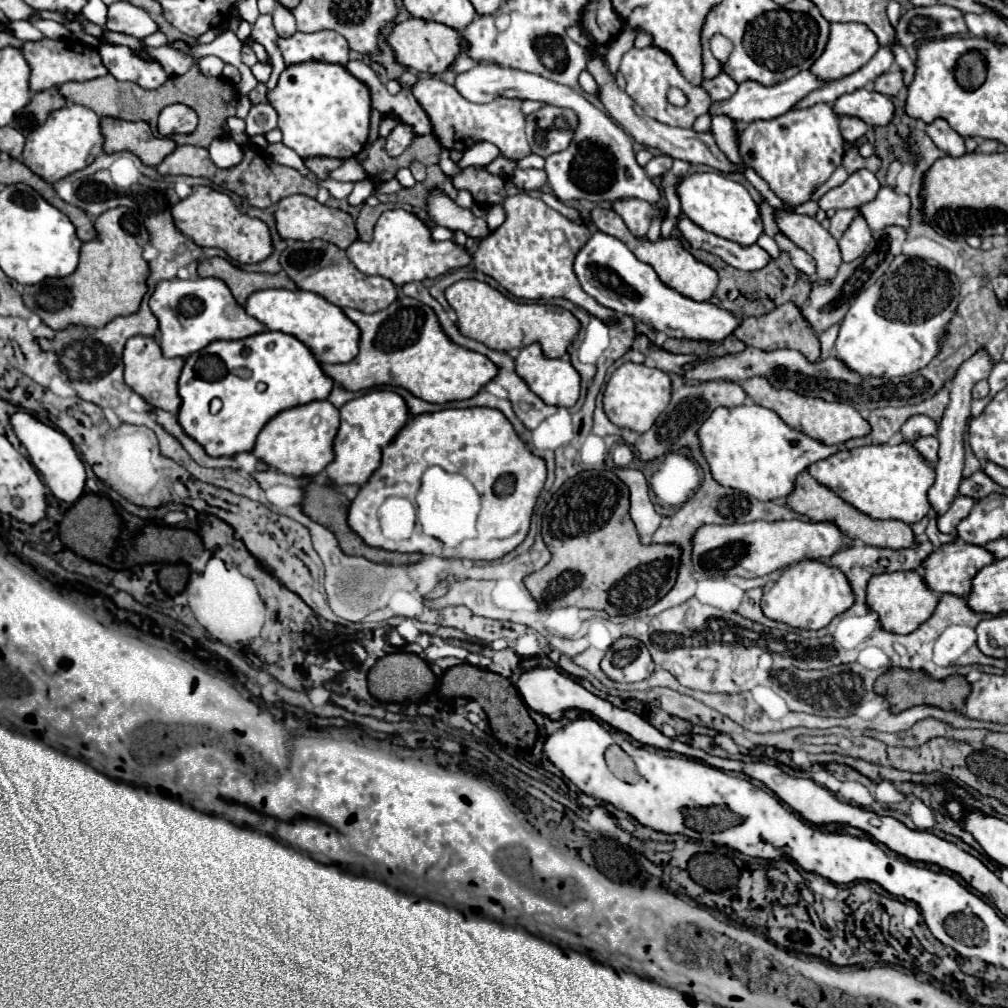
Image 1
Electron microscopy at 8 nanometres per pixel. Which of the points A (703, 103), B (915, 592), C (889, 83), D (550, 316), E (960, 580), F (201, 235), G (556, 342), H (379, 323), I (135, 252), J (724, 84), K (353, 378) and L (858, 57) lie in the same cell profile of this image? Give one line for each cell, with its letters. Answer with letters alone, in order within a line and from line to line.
A
B
C
D G
E
F
H K
I
J
L

